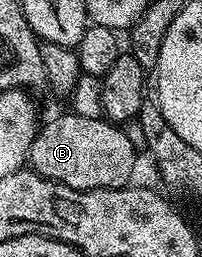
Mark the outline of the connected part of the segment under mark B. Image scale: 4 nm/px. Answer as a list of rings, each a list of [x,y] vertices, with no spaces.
[[[74,111],[55,117],[35,134],[29,154],[30,168],[74,189],[122,189],[132,184],[137,152],[124,130],[103,117],[85,118]]]

